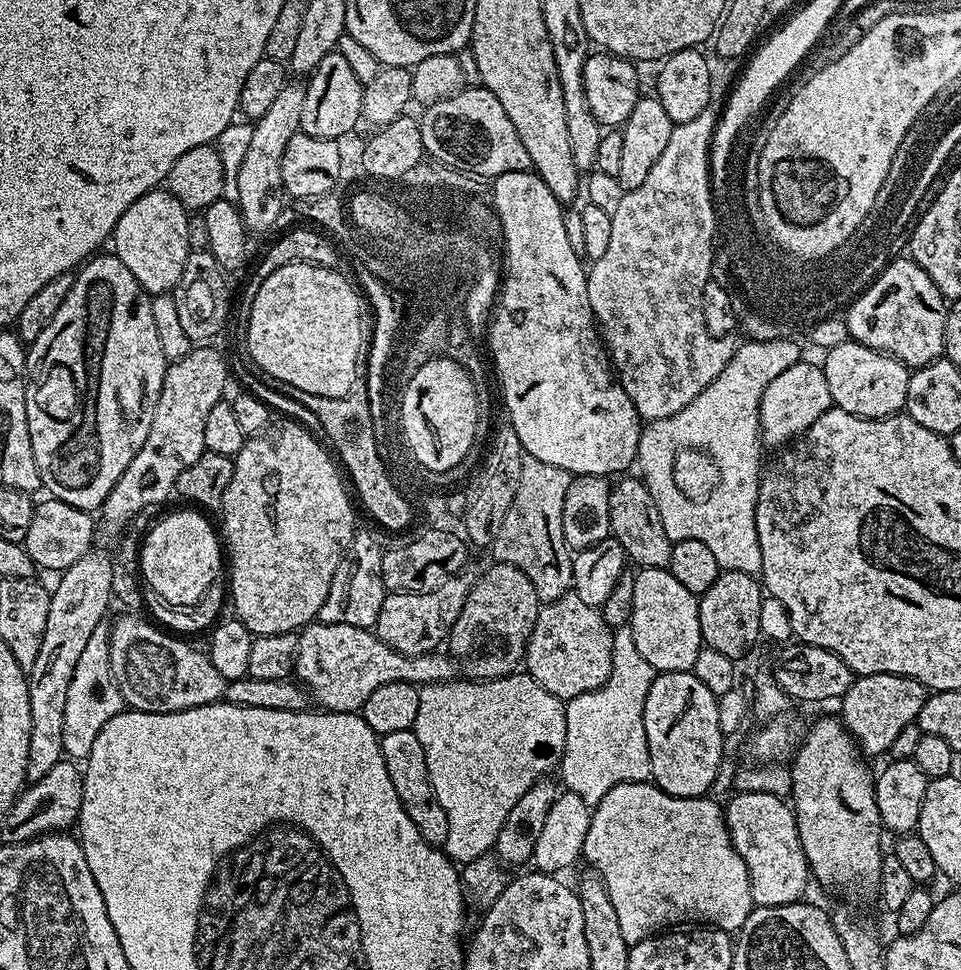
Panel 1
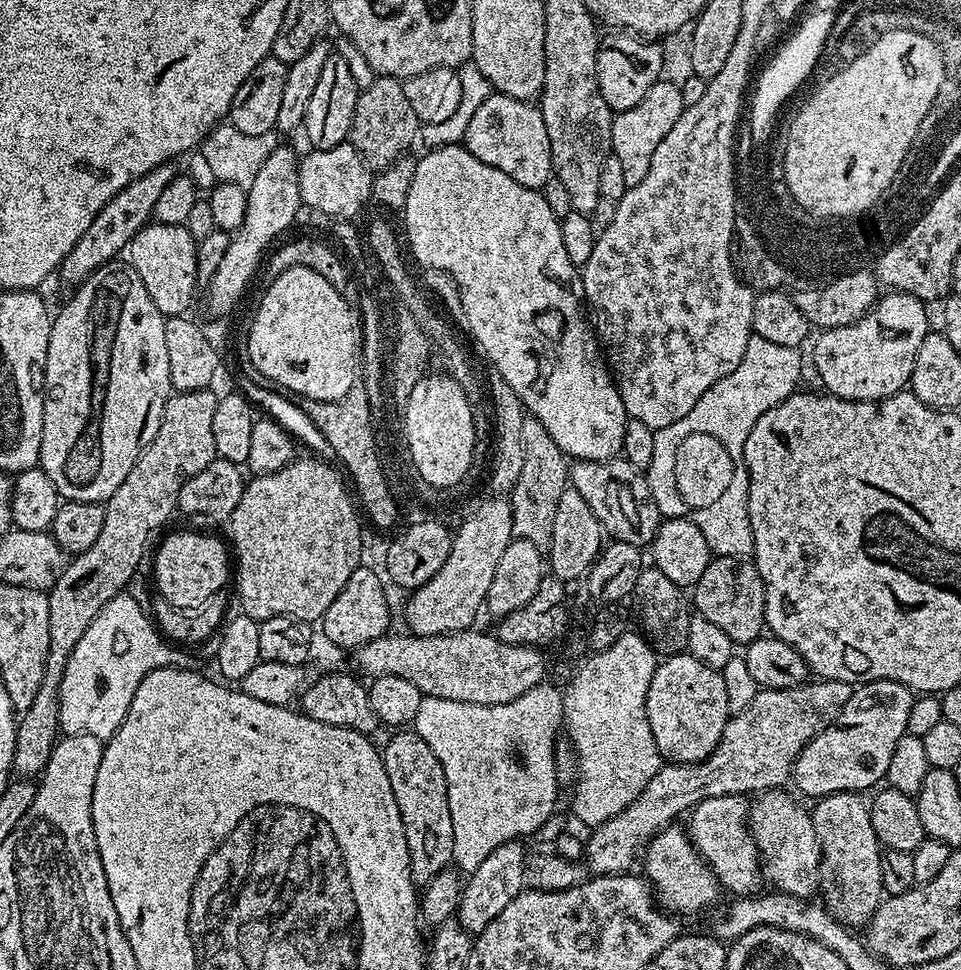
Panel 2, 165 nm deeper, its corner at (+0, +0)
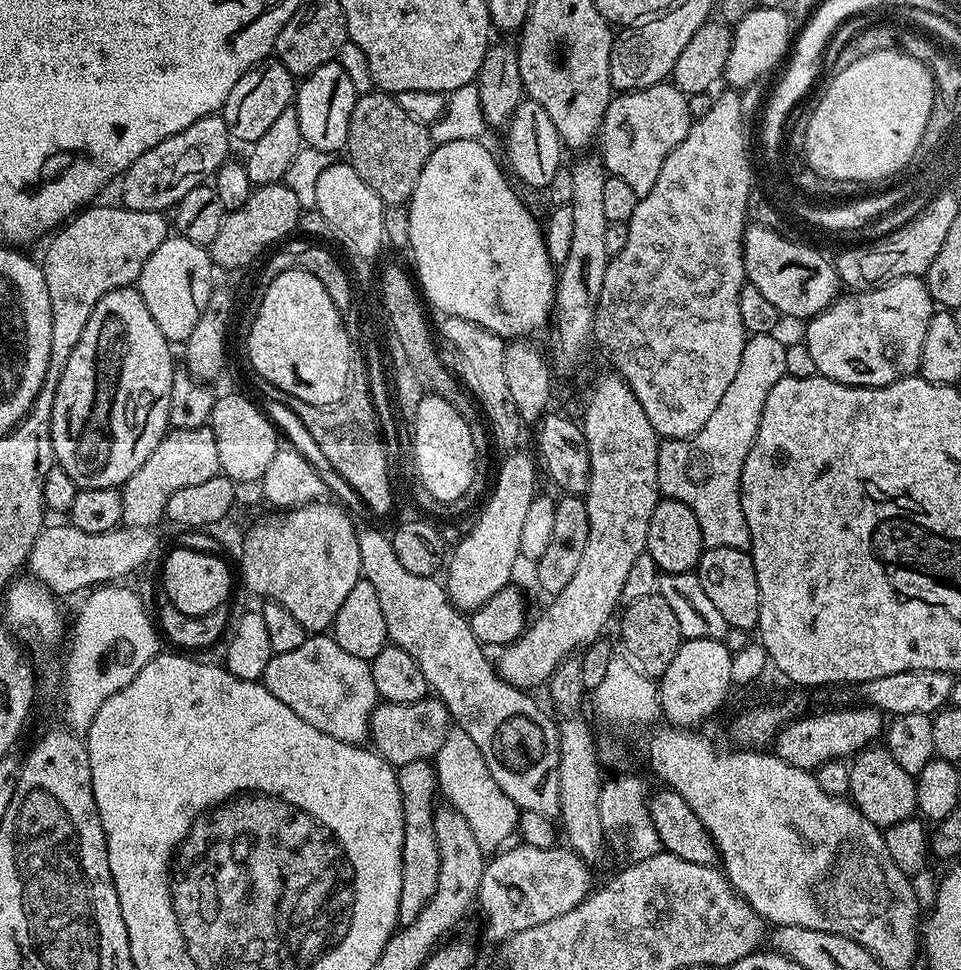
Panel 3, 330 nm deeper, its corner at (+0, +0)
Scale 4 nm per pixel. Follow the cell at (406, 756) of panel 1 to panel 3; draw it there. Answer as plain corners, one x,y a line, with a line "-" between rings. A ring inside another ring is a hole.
427,760
406,762
399,765
396,773
398,790
402,798
404,837
402,838
402,898
398,898
400,924
414,922
438,886
438,838
434,838
434,814
438,807
436,769

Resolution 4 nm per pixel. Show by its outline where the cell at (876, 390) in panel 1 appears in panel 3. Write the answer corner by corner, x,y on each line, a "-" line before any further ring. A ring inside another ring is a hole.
907,276
882,288
871,288
869,292
849,291
841,295
829,308
807,321
808,333
802,340
808,345
819,375
849,388
881,388
919,373
922,342
926,342
926,326
930,326
933,311
934,301
928,293
927,283
921,277

